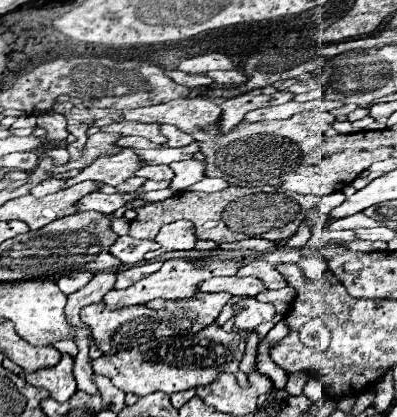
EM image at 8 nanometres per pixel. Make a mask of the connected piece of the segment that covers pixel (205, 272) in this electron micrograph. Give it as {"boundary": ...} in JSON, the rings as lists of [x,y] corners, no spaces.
{"boundary":[[[167,260],[161,270],[157,270],[155,274],[147,276],[147,278],[141,278],[139,282],[135,282],[133,286],[125,288],[125,290],[111,290],[103,296],[103,302],[107,308],[115,310],[115,308],[125,308],[125,306],[135,306],[135,304],[145,304],[149,300],[155,300],[155,298],[165,298],[165,300],[183,300],[183,298],[189,298],[197,292],[197,286],[203,282],[203,280],[209,280],[213,276],[233,276],[235,272],[239,270],[239,264],[235,260],[215,260],[211,262],[209,266],[197,266],[195,262],[191,260]]]}

